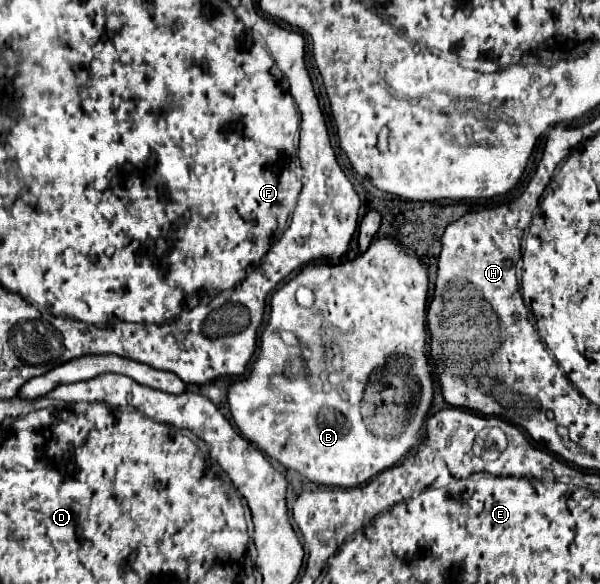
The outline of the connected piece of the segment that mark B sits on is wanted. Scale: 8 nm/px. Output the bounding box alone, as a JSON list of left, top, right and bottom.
[227,240,433,488]

